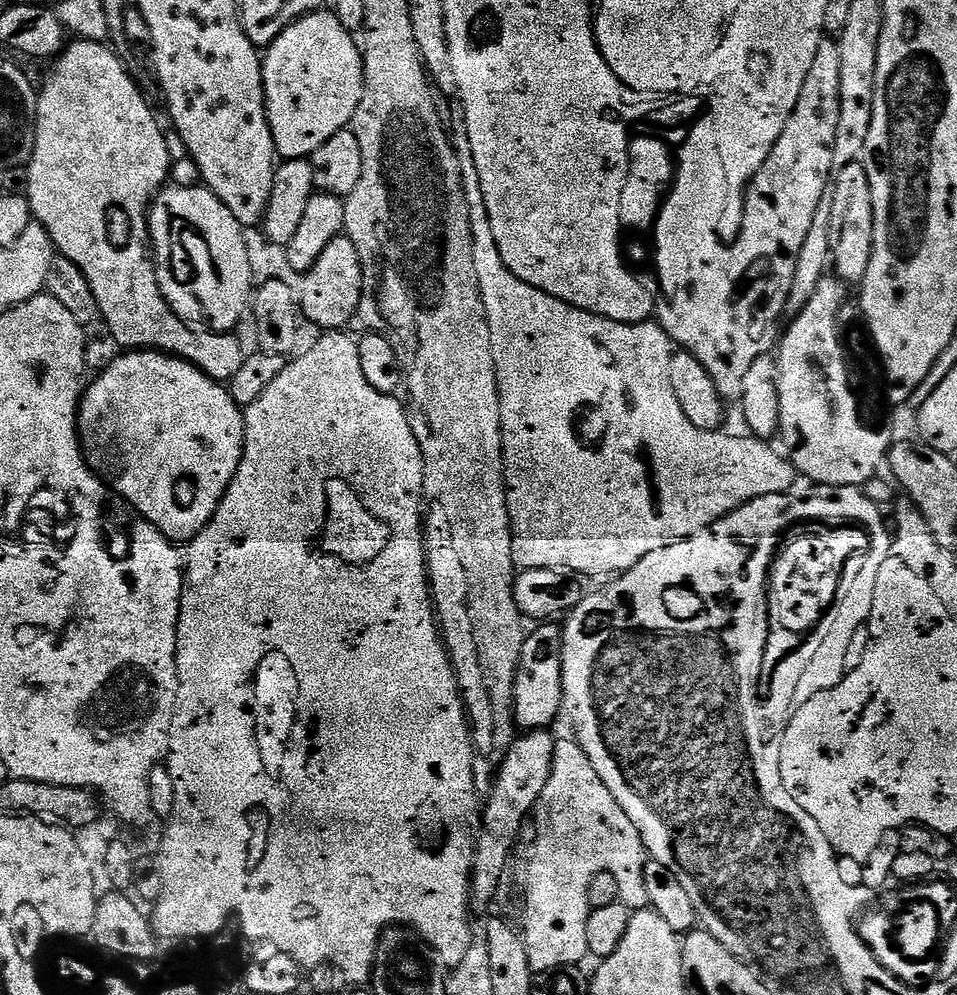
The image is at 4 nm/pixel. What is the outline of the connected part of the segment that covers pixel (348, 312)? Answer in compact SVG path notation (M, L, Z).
M341 234L334 237L328 246L322 250L320 257L314 262L314 266L303 277L304 289L298 292L298 307L302 313L303 319L308 320L320 330L344 330L349 326L352 315L356 312L356 307L360 304L360 291L364 288L364 268L360 265L361 249L356 248L354 242L347 234Z

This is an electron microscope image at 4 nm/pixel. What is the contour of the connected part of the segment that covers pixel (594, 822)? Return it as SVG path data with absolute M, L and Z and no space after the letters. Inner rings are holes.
M572 738L557 739L550 782L546 782L546 790L542 790L536 803L535 820L536 845L532 848L532 861L528 864L528 889L524 892L522 937L533 973L551 974L558 968L583 965L585 963L583 960L589 959L590 953L586 942L586 922L590 911L588 891L595 873L614 874L623 903L629 908L644 910L649 907L644 881L646 853L634 822L626 818L626 810L618 806L614 794L610 794L602 778L598 778L598 770L590 766L590 758L586 758L582 746Z

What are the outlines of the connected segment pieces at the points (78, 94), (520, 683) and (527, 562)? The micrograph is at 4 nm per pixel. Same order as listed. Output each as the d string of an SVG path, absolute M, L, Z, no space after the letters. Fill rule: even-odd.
M79 38L72 41L55 57L54 63L56 65L53 66L52 73L45 78L44 85L41 83L38 88L36 141L34 142L32 158L26 165L28 170L28 191L26 195L32 205L33 217L50 234L55 251L61 257L69 259L75 266L78 266L82 274L85 275L86 282L90 284L90 290L93 291L93 296L97 300L99 315L102 317L103 323L108 323L108 328L112 331L109 332L111 339L115 340L117 345L123 346L128 350L159 350L179 356L181 360L188 360L196 368L202 369L212 380L231 381L232 376L238 372L238 366L244 361L246 348L243 348L235 340L235 335L221 334L211 330L197 331L189 321L180 319L180 315L172 311L172 307L168 305L168 300L160 293L160 283L156 277L156 261L148 235L148 214L150 201L170 180L174 154L168 149L168 140L164 137L164 132L160 129L160 124L156 121L156 116L152 113L152 108L148 105L147 98L140 93L139 86L132 81L132 76L128 73L127 66L107 48L109 45L104 42L100 43Z
M540 622L527 633L518 658L518 670L514 678L512 718L517 729L538 732L551 729L556 715L561 715L564 706L562 690L562 628L556 622Z
M468 182L465 183L464 189L466 190L466 206L470 208L470 232L474 236L474 270L478 277L479 290L482 294L484 309L486 310L486 322L490 326L490 346L494 354L494 370L496 371L498 394L500 395L500 433L502 434L502 446L504 447L504 488L508 492L508 513L510 514L510 522L512 523L512 558L521 569L562 568L569 572L578 572L581 574L601 572L604 578L608 578L613 574L625 572L627 568L632 568L637 564L637 562L640 561L641 552L645 546L652 546L657 542L682 540L686 536L692 536L696 532L702 532L706 528L711 528L716 521L722 519L724 516L729 516L734 509L742 507L743 504L749 504L754 498L758 498L759 496L788 494L793 491L791 489L792 483L798 480L798 473L796 469L793 468L791 459L789 459L787 455L779 456L779 454L767 444L767 442L769 442L767 439L757 438L752 434L745 434L746 436L727 436L724 430L714 432L702 430L698 426L694 426L694 422L690 422L690 418L686 418L686 413L682 411L682 405L680 405L677 396L674 394L674 386L670 386L670 362L672 361L674 344L673 341L669 340L667 332L664 332L658 323L623 324L622 322L614 322L608 316L599 316L593 312L576 308L574 305L565 302L565 300L554 298L550 294L546 294L542 290L530 286L526 282L522 282L522 278L518 278L514 275L502 261L501 251L498 250L498 244L494 239L494 232L490 227L489 210L486 209L486 202L482 195L482 186L475 182Z

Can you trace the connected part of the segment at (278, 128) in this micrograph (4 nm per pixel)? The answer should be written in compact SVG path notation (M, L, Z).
M317 10L302 16L298 20L293 20L274 43L269 44L262 56L264 66L264 108L268 111L268 125L272 131L274 138L274 146L276 147L277 157L284 160L303 160L311 158L323 143L333 138L334 134L347 129L352 123L354 114L358 110L358 102L362 102L362 94L364 93L364 58L362 55L361 45L358 43L357 37L346 30L346 26L342 26L342 22L338 22L335 11Z

